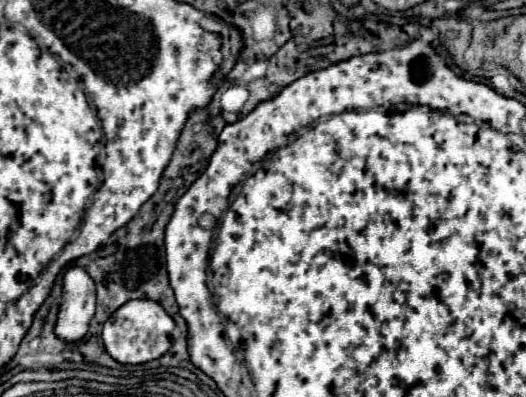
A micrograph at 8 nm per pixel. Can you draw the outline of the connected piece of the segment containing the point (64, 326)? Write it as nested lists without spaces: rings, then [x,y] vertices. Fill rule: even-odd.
[[[80,267],[66,271],[66,301],[58,313],[56,335],[64,341],[80,341],[96,309],[96,289],[90,275]]]

